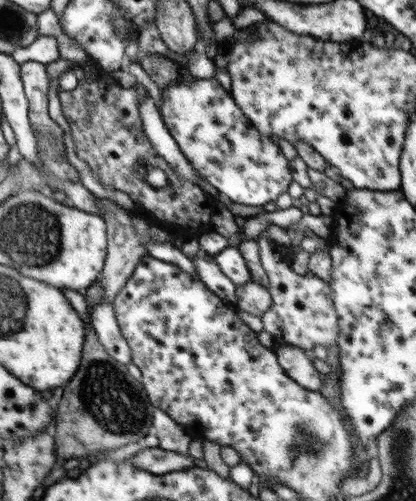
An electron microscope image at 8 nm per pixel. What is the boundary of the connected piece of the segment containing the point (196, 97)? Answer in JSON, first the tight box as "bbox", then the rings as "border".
{"bbox":[160,78,293,206],"border":[[[194,78],[192,83],[184,84],[180,81],[162,89],[160,113],[180,151],[202,178],[233,203],[264,206],[270,201],[276,202],[278,195],[286,193],[293,181],[289,160],[282,154],[277,139],[260,134],[248,117],[244,116],[240,107],[236,106],[233,96],[224,90],[216,78]]]}

